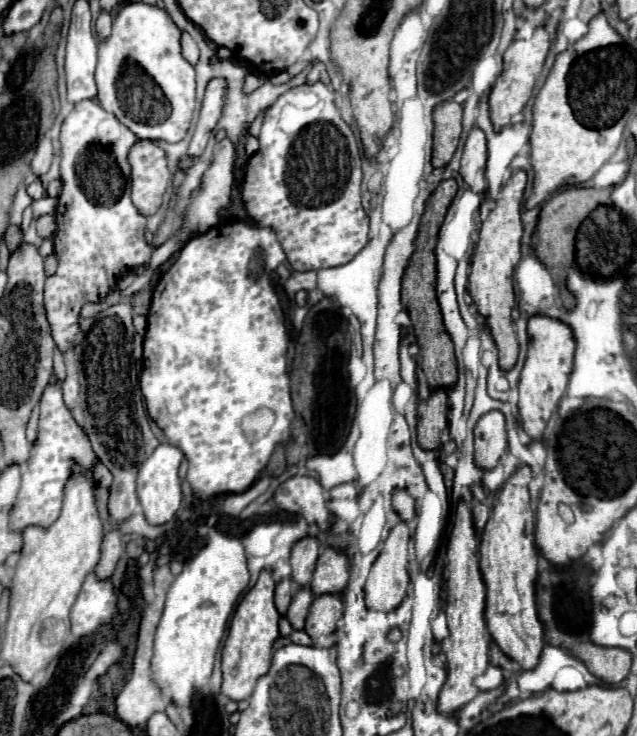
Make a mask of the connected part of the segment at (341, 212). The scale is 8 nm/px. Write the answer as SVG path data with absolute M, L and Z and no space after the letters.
M322 81L288 89L266 111L258 135L260 149L250 157L244 177L244 205L260 227L272 227L294 271L324 269L348 263L368 241L368 215L360 199L362 157L350 125L340 117L332 87Z

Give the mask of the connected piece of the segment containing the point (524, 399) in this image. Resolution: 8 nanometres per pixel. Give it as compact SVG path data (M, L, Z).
M534 315L528 321L528 357L524 363L524 369L520 373L520 401L518 401L518 413L524 431L532 441L544 439L546 423L556 413L560 399L566 393L570 371L572 371L572 359L574 359L574 337L570 327L566 327L560 321L554 321L550 317Z

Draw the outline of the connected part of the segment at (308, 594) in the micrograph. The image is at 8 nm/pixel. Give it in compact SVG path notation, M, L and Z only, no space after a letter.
M310 587L298 589L296 595L292 597L292 603L290 603L290 609L288 609L286 617L288 617L288 621L292 623L294 629L304 629L304 621L306 621L312 599L314 599L314 593L310 591Z

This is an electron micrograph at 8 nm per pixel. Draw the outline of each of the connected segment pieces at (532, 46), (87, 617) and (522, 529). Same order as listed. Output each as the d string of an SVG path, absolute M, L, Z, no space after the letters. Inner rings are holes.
M538 27L530 39L512 41L512 45L506 49L504 69L490 91L490 119L492 119L494 129L504 129L506 125L512 125L512 117L524 109L524 105L532 97L536 79L542 73L548 49L550 49L550 37L544 27Z
M92 575L86 577L82 591L70 611L72 633L86 637L90 631L96 631L98 625L110 623L116 615L116 595L110 581L98 581Z
M520 467L500 489L498 503L480 541L480 571L486 585L486 623L504 655L524 671L536 669L544 647L544 629L536 609L538 551L534 545L534 511L530 509L530 467Z

